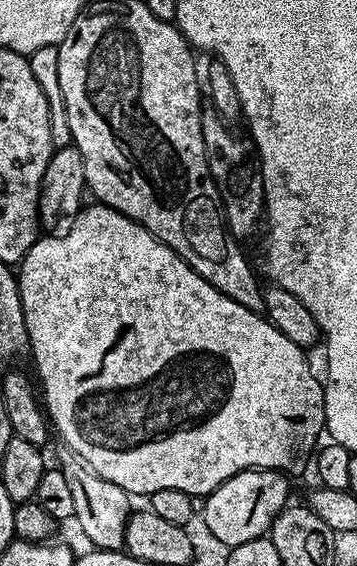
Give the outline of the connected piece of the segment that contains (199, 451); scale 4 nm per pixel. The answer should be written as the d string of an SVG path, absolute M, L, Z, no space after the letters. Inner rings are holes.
M102 203L88 204L86 208L76 215L70 227L62 230L58 235L40 236L33 243L33 247L29 247L29 251L23 257L23 260L19 262L17 266L17 280L21 303L23 304L23 322L27 328L29 353L30 356L35 356L35 369L39 372L40 379L43 380L43 389L41 385L41 401L45 406L45 412L50 424L53 426L54 432L56 429L59 432L60 439L63 440L62 444L77 455L81 455L81 459L85 459L85 463L89 463L89 467L93 467L93 471L97 471L97 475L101 475L101 479L105 479L109 483L117 483L117 487L121 487L127 494L136 495L135 493L143 493L143 495L150 495L153 491L166 491L168 487L173 487L173 491L185 491L191 494L192 498L203 499L206 498L207 494L212 493L214 489L221 487L221 483L233 479L233 475L237 475L241 471L245 471L246 469L278 469L280 471L288 471L287 469L293 468L294 465L296 467L302 466L316 452L317 446L320 444L319 436L321 438L324 436L327 424L325 399L323 398L325 385L320 378L319 381L315 378L315 373L311 370L310 363L307 362L308 354L301 347L297 347L297 343L292 343L289 339L285 339L285 335L281 335L281 331L277 331L277 327L273 327L267 322L266 316L241 307L241 303L229 299L229 295L221 295L221 291L217 291L217 287L213 287L208 281L201 279L201 275L197 275L197 271L190 269L168 245L161 243L148 229L141 227L133 219L121 215L116 209L110 209L108 205Z

